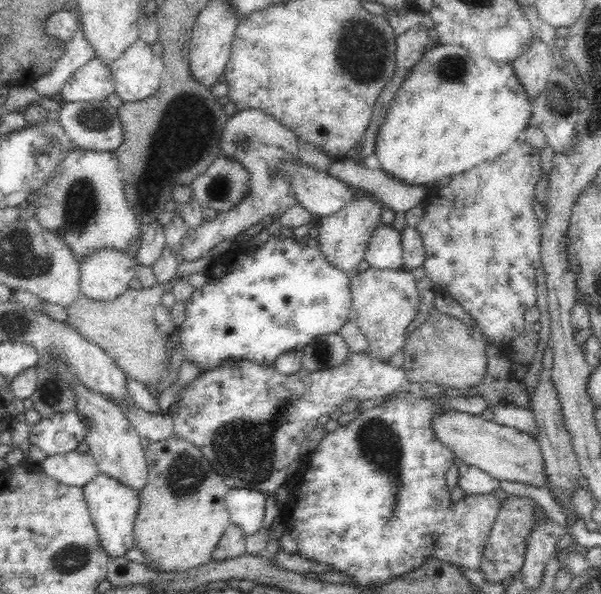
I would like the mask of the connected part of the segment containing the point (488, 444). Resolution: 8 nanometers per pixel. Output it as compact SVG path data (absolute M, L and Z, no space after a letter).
M442 410L441 414L434 417L434 430L435 437L445 447L449 447L455 456L461 458L465 464L493 475L499 482L509 480L539 488L544 488L547 484L543 453L537 439L529 434L494 421L483 420L481 415L448 410Z

